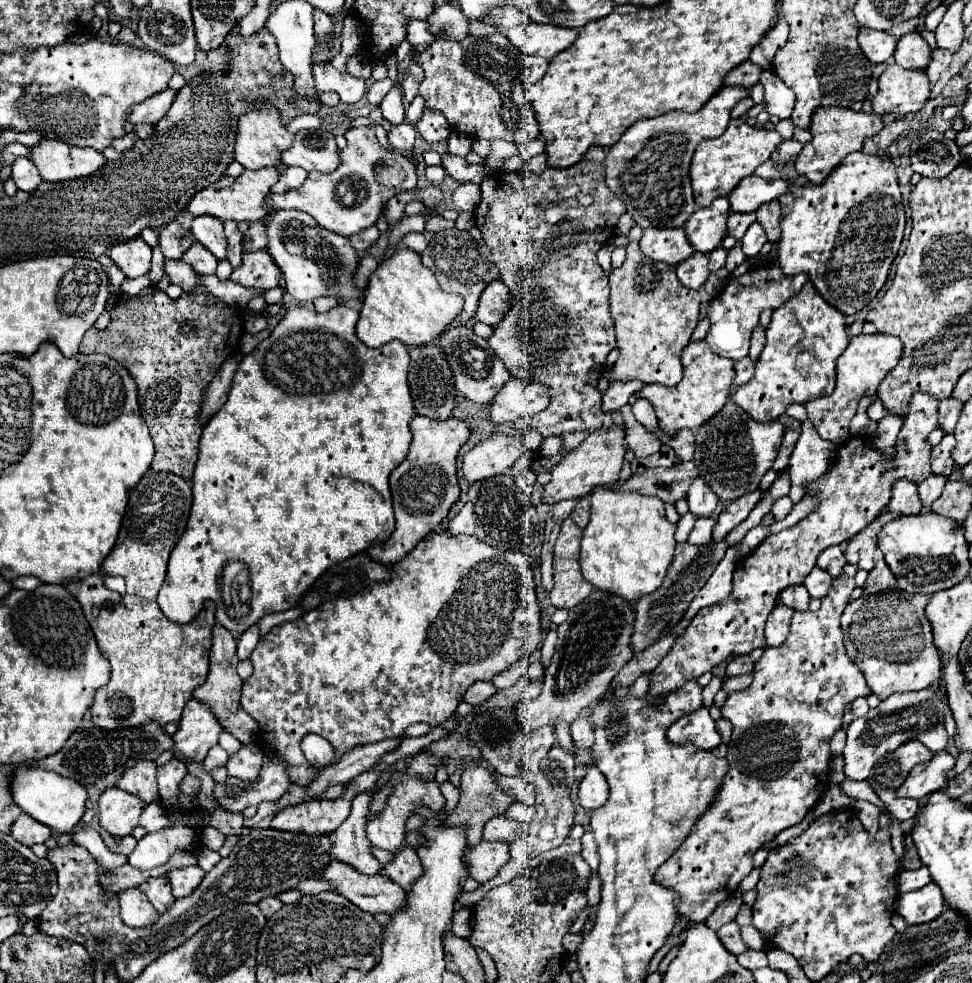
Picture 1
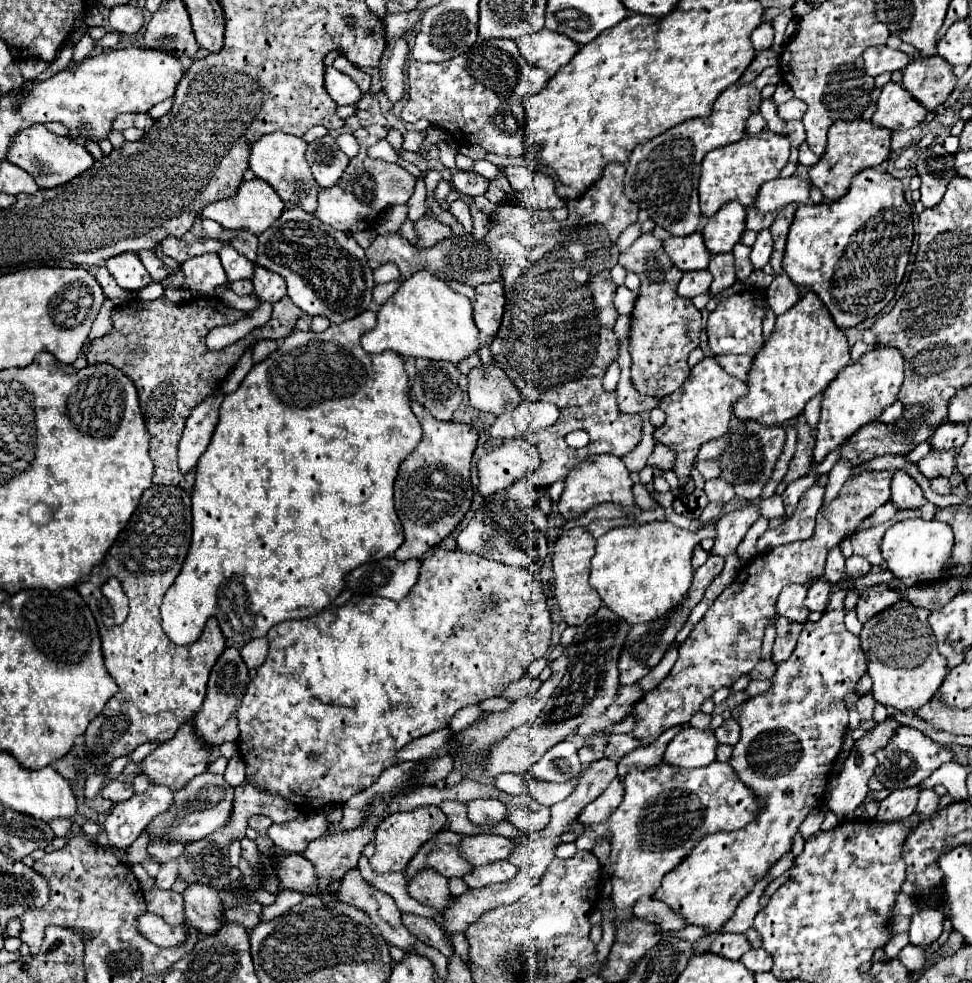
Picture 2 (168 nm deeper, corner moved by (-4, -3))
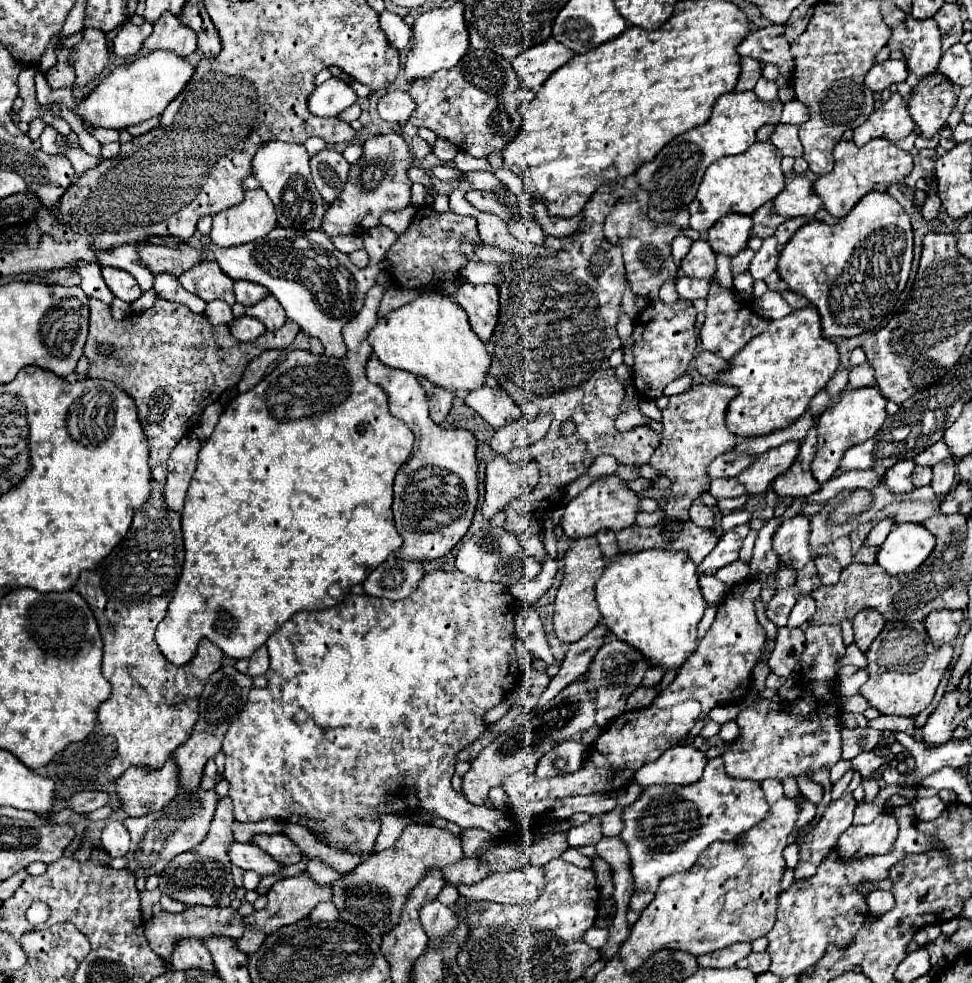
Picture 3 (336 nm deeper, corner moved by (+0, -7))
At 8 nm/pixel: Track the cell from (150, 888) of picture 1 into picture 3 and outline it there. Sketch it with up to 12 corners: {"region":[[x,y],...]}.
{"region":[[233,907],[161,911],[145,923],[151,949],[169,959],[181,937],[241,939]]}

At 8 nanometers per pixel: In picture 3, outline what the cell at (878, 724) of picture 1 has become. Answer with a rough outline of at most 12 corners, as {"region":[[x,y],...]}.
{"region":[[851,793],[831,801],[799,851],[795,879],[817,871],[853,819]]}

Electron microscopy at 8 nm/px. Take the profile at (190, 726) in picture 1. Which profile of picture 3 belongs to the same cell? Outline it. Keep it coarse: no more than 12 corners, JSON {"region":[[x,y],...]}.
{"region":[[173,757],[129,767],[117,793],[129,817],[161,811],[181,789]]}

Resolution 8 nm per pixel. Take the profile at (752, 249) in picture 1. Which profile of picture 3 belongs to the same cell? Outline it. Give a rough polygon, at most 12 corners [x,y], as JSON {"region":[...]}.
{"region":[[767,237],[751,259],[753,279],[765,279],[777,265],[777,239]]}

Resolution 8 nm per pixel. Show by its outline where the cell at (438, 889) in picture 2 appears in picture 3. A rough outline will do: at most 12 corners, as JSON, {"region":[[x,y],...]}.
{"region":[[437,899],[419,911],[425,933],[433,939],[457,925],[453,909]]}

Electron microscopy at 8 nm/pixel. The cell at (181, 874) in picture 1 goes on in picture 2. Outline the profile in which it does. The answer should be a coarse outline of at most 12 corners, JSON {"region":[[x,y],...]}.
{"region":[[189,885],[185,917],[201,937],[225,925],[221,893]]}

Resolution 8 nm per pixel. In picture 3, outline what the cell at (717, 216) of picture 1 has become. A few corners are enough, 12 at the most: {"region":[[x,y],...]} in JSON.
{"region":[[727,213],[709,229],[717,255],[733,257],[747,247],[751,216]]}

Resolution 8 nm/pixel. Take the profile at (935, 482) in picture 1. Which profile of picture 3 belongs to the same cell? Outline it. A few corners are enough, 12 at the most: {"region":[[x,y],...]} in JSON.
{"region":[[955,459],[933,465],[931,489],[943,499],[955,485]]}

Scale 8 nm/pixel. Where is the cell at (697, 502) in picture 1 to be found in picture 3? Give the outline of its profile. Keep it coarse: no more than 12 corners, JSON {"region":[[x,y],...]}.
{"region":[[711,479],[715,499],[741,497],[745,487],[733,479]]}

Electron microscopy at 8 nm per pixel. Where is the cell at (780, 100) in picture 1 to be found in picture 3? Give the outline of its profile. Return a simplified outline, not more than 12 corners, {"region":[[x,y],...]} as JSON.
{"region":[[793,99],[783,105],[781,123],[801,125],[809,109]]}

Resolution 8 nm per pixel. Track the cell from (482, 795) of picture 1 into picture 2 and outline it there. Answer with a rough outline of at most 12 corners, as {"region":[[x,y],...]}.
{"region":[[443,831],[427,841],[405,869],[437,869],[447,879],[473,865],[459,857],[461,835]]}

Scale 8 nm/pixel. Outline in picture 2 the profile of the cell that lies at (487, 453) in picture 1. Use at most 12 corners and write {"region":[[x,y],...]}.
{"region":[[521,437],[479,459],[479,493],[503,491],[539,465]]}

